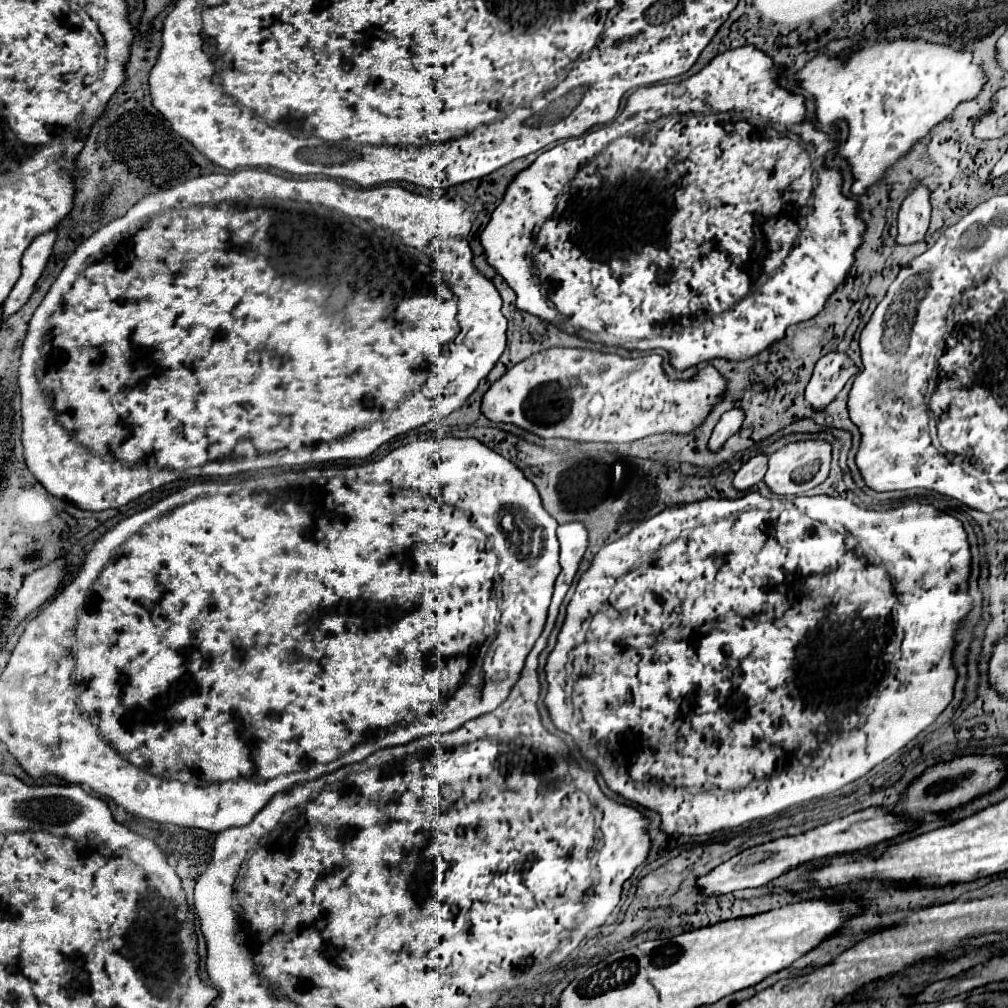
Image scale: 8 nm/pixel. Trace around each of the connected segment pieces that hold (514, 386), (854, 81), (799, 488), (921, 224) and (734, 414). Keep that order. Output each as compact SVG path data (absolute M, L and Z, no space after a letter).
M552 348L552 350L544 350L540 354L534 354L526 360L522 360L520 364L516 364L512 370L508 370L498 382L494 382L490 386L490 390L484 394L482 400L482 414L492 420L492 422L512 422L528 432L538 434L540 438L570 438L570 440L580 440L580 442L630 442L630 440L638 440L644 438L648 434L658 434L658 432L678 432L678 434L688 434L692 432L712 410L712 406L716 402L720 402L724 390L726 390L726 382L722 378L722 374L714 368L708 366L704 370L700 370L700 374L692 380L668 380L664 370L662 370L662 358L658 354L646 354L640 358L620 358L614 354L600 354L600 352L590 352L590 350L578 350L578 348Z
M848 38L830 42L798 72L796 80L800 80L806 92L816 96L816 116L824 126L840 118L848 120L848 140L838 154L846 158L854 170L856 180L852 192L864 194L920 136L950 116L958 102L972 100L984 84L984 74L970 62L970 52L956 52L924 40L866 44L854 48L846 62L838 60L838 54L854 42L856 40Z
M826 440L790 442L770 456L770 466L768 466L764 480L774 494L796 496L796 494L802 494L802 492L812 490L818 484L822 484L830 474L830 462L832 462L832 444L830 442L826 442Z
M922 180L916 182L912 192L904 198L898 212L898 242L912 244L924 238L930 222L930 190Z
M732 408L728 412L722 414L720 422L716 424L714 432L712 432L712 438L710 438L710 450L718 450L732 434L736 434L744 422L744 410L742 408Z

